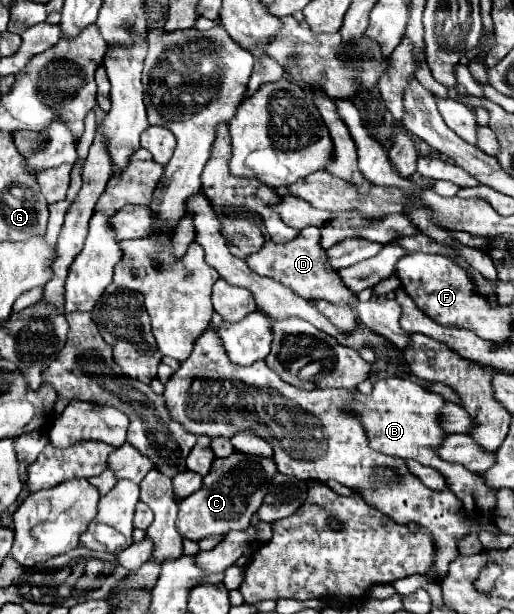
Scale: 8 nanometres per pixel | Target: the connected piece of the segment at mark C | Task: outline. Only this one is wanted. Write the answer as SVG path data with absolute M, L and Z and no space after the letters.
M238 452L230 458L216 458L210 474L204 476L204 480L202 480L202 488L180 502L180 512L178 512L178 520L176 520L176 528L178 528L180 536L198 542L198 540L214 536L214 534L228 534L232 530L246 530L250 526L252 514L258 510L258 506L262 504L262 498L266 496L266 486L258 476L266 474L266 482L268 482L268 478L272 478L274 472L276 472L274 462L266 460L266 458L264 460L252 460L250 464L240 464Z

